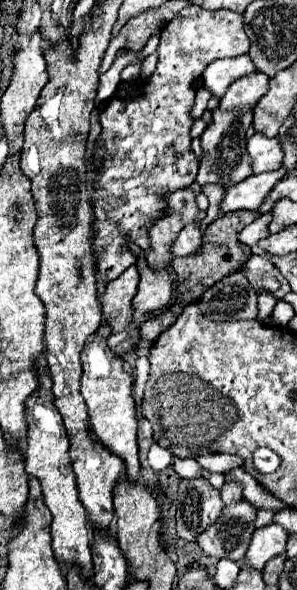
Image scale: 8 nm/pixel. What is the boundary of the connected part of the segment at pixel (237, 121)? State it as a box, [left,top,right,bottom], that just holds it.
[196,107,252,187]

